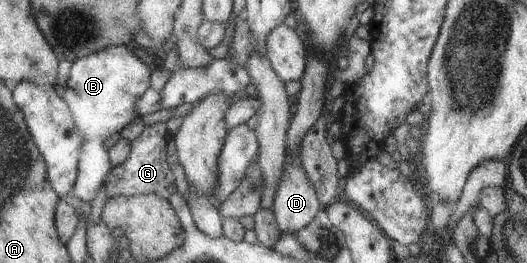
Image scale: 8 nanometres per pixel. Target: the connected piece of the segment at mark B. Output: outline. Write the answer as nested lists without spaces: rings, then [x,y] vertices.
[[[119,45],[93,52],[72,62],[64,86],[65,100],[75,120],[77,130],[85,138],[79,155],[78,177],[74,195],[82,201],[92,201],[114,167],[107,152],[114,138],[139,115],[135,104],[150,87],[151,70],[134,53],[135,45]]]

